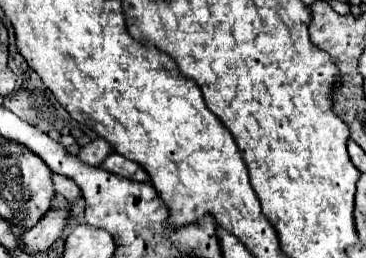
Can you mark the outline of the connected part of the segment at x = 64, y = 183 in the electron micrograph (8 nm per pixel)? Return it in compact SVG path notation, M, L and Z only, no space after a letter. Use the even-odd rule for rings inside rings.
M51 173L51 179L53 179L53 187L55 187L55 193L61 193L67 197L69 203L77 203L77 199L81 197L81 189L77 187L77 183L69 177L63 177L59 173Z

